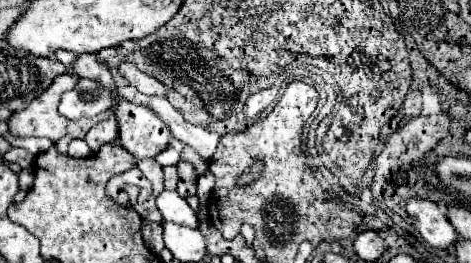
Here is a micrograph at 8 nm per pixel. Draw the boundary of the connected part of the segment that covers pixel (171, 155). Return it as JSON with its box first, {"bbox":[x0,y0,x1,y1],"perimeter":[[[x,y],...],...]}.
{"bbox":[156,146,180,164],"perimeter":[[[168,146],[160,156],[156,156],[156,160],[160,160],[160,164],[178,164],[180,150],[176,150],[174,146]]]}

